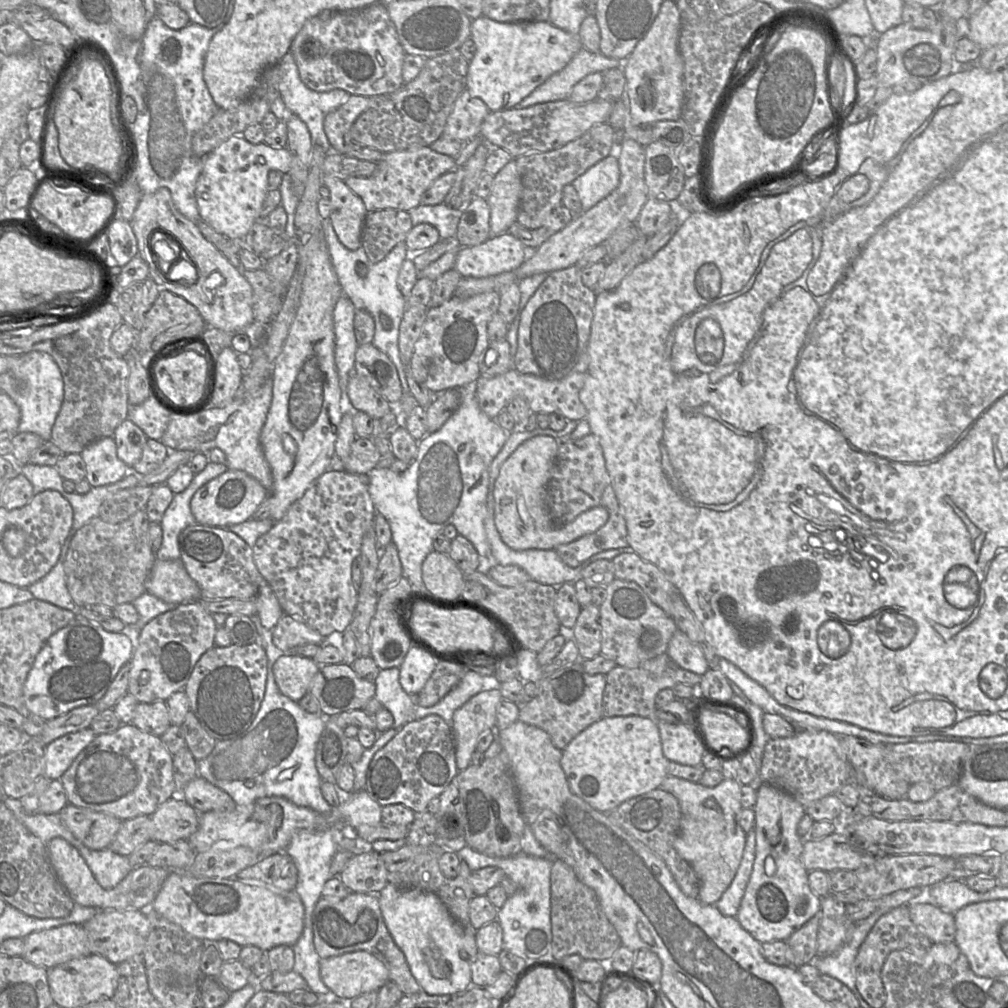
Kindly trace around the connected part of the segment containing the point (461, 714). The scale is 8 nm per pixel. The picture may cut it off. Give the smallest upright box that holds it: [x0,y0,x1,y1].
[451,684,502,771]

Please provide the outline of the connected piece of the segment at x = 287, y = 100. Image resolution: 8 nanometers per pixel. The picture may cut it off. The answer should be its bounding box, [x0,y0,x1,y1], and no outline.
[278,52,350,153]

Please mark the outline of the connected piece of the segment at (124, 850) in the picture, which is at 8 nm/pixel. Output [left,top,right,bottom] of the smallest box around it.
[109,816,152,856]

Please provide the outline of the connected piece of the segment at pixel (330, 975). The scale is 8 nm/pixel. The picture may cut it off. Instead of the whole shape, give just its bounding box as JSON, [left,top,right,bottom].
[320,951,389,1002]

